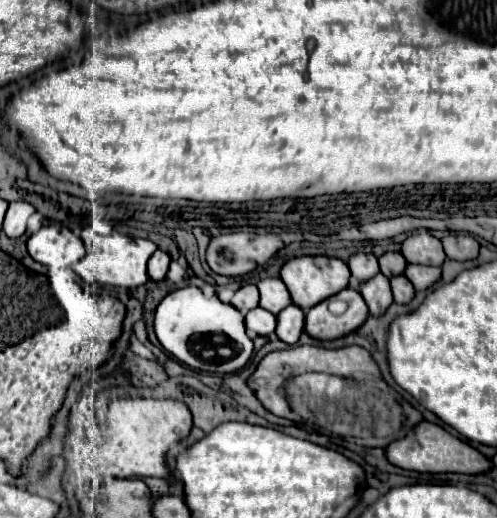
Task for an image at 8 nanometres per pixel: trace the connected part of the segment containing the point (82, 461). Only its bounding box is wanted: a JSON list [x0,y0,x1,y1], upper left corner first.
[62,387,192,479]

